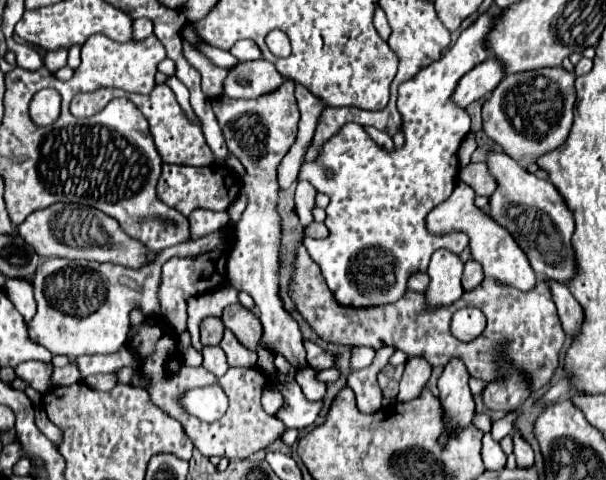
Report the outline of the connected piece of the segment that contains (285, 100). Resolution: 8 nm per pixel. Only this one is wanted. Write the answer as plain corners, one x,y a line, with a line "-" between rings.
285,81
277,91
267,93
259,99
231,99
221,96
221,99
213,99
213,111
219,119
229,151
245,167
241,193
245,193
247,197
247,209
241,221
235,225
235,241
227,259
227,285
237,291
245,291
255,299
259,319
263,323
261,347
265,347
265,351
269,351
273,357
281,355
295,367
303,367
305,347
299,325
283,309
283,303
277,295
277,249
281,241
281,219
275,211
279,191
277,165
297,137
299,109
293,95
293,83

